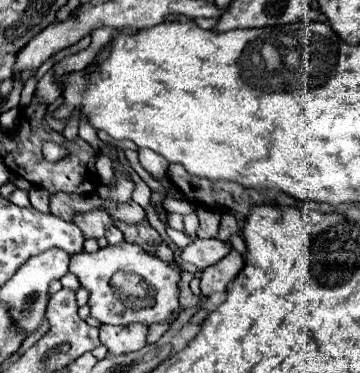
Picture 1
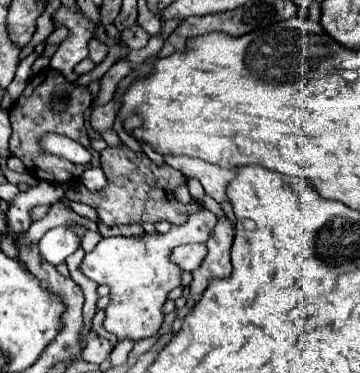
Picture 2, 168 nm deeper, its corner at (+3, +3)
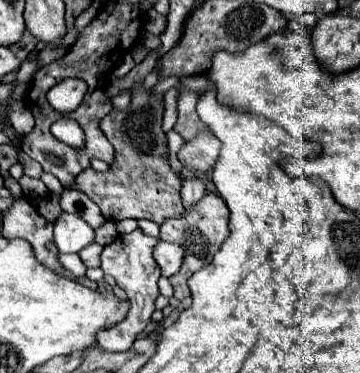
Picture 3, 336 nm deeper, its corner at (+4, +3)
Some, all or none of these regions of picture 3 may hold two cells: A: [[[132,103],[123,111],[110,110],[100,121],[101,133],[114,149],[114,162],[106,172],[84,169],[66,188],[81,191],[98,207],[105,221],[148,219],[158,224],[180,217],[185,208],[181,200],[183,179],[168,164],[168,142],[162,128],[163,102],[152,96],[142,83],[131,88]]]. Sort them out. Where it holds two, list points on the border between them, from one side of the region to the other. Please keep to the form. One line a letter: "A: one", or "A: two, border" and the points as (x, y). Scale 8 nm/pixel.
A: one

